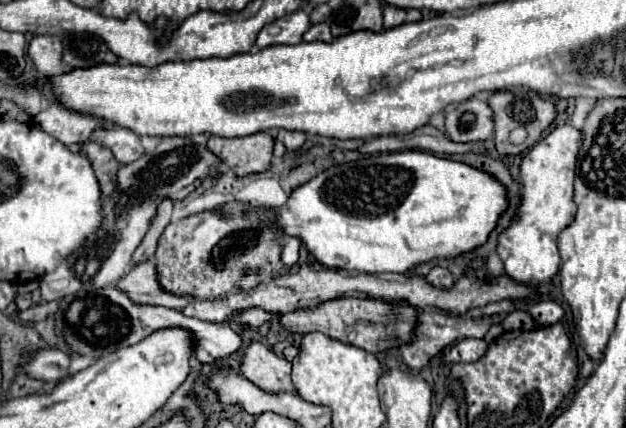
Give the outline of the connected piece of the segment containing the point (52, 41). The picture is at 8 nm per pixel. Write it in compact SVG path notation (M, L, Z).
M35 36L29 44L29 58L37 68L35 80L45 80L71 70L63 64L63 42L59 36Z

